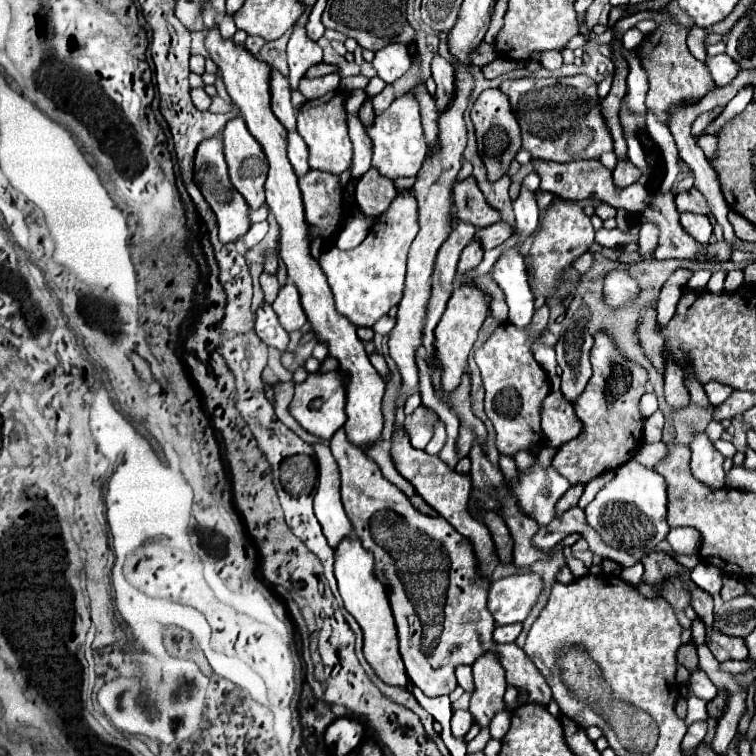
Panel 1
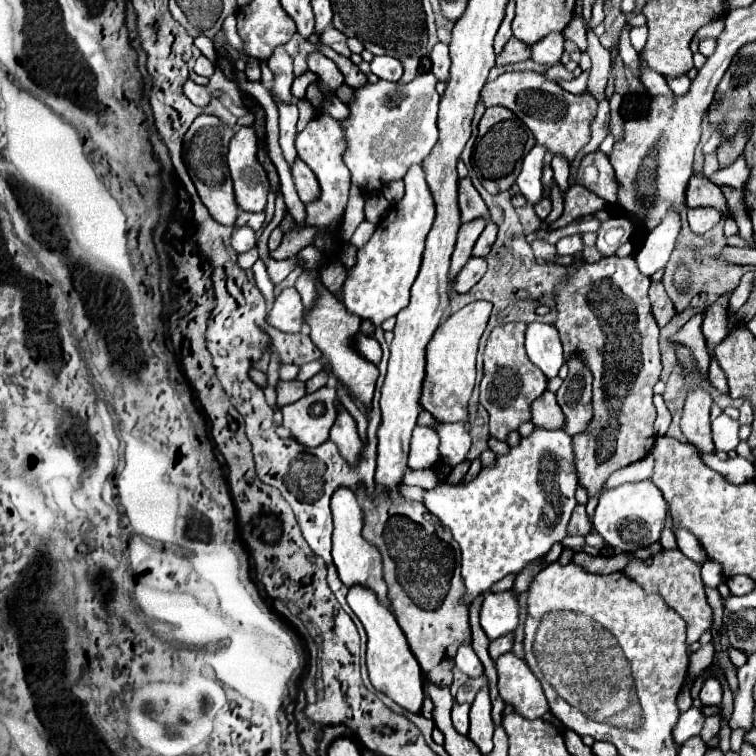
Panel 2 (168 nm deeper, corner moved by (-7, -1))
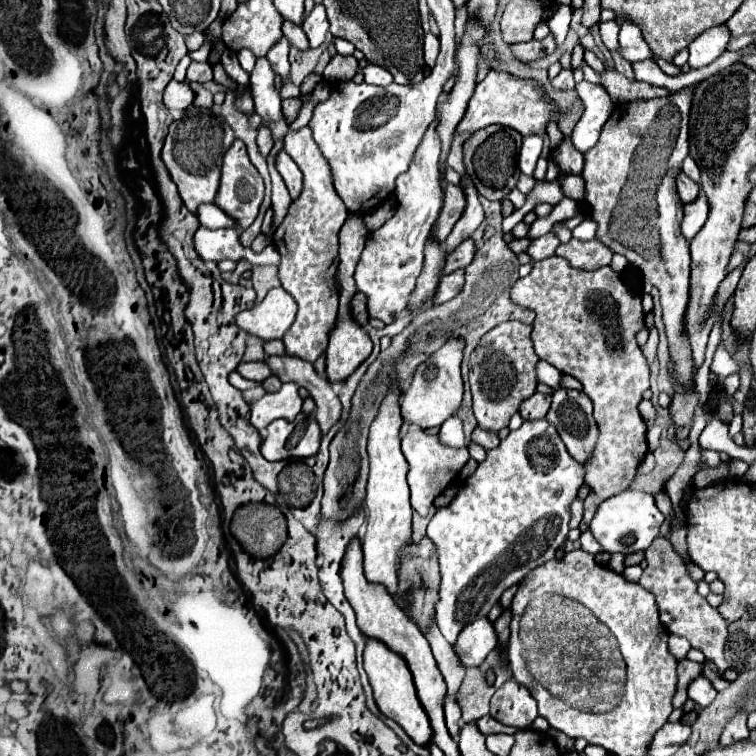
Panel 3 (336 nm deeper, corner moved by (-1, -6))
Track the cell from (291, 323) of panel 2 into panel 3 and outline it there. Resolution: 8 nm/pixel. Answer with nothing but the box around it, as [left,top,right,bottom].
[235,287,295,341]

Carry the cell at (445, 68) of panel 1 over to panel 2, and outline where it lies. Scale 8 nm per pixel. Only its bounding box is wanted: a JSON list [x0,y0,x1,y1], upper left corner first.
[431,44,451,82]

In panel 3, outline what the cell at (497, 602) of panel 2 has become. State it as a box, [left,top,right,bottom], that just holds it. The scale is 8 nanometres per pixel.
[453,617,495,667]

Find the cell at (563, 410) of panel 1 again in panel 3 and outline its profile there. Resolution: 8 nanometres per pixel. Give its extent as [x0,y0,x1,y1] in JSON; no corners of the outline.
[519,391,551,421]

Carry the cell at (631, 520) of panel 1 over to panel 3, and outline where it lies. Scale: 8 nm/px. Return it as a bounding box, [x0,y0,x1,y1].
[589,489,663,555]

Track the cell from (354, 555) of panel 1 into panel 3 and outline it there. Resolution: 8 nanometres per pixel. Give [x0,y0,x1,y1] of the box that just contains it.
[363,639,433,747]

